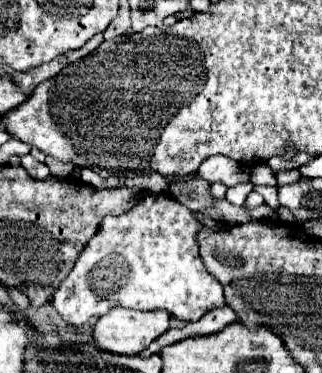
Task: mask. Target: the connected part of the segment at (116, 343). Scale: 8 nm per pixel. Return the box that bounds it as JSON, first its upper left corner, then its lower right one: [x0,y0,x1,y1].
[94,308,170,354]

